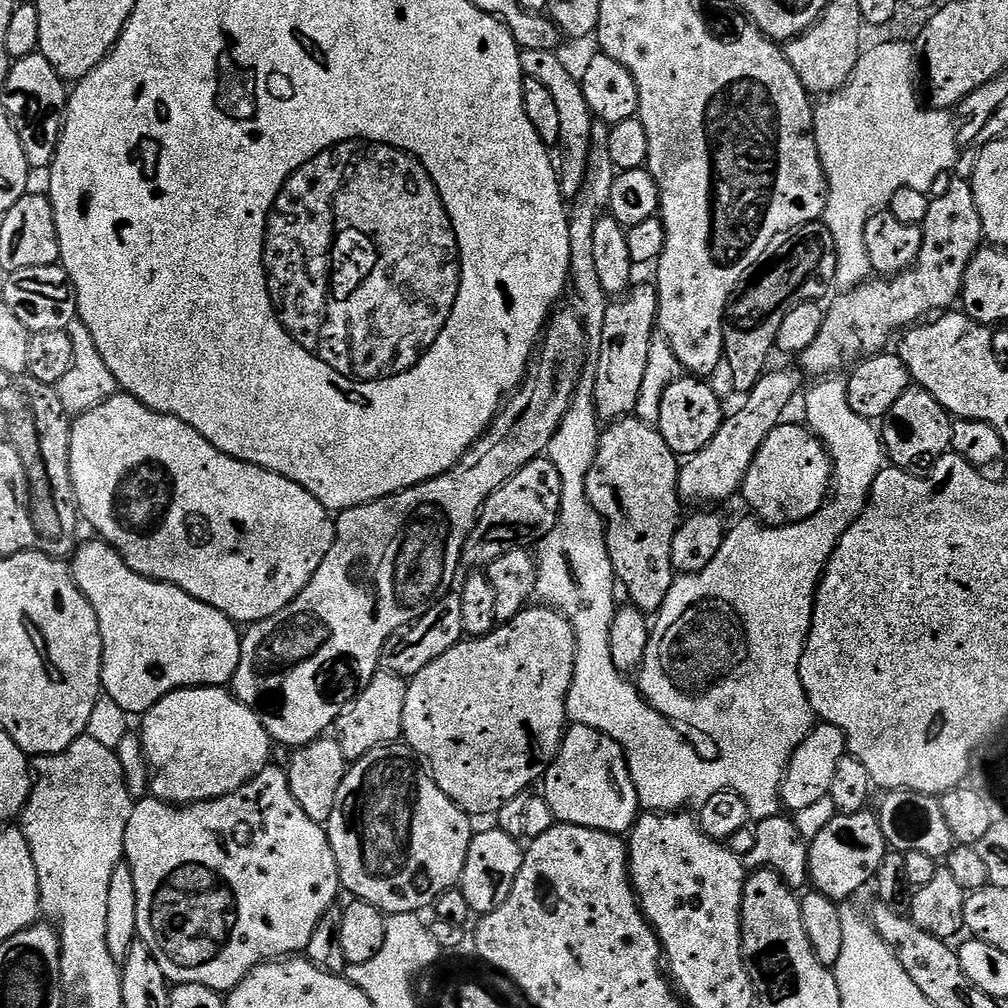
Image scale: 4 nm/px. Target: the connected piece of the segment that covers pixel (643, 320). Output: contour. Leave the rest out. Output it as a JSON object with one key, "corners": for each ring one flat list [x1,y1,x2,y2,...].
{"corners":[[651,283,639,284,629,288,623,296,613,299,606,310,602,342,597,351,600,353,594,365,596,381,592,395,596,403,596,414,604,422,622,420,634,413,638,406,638,394,641,393,642,378,645,377,646,360,658,328,656,289]]}

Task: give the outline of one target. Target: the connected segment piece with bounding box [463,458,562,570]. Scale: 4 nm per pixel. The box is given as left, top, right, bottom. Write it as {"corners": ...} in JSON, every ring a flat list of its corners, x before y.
{"corners":[[547,458,531,460,510,482,506,482,480,509,474,530,464,547,463,563,469,569,484,570,502,554,515,548,528,548,544,539,550,530,554,530,560,516,562,502,562,478,554,462]]}

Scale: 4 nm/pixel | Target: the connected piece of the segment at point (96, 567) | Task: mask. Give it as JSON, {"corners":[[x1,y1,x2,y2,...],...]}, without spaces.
{"corners":[[91,538,76,552,76,557,70,560,72,576,76,579,76,584,82,590,84,597,94,606,94,614,98,614,98,630,102,634,102,692,103,695,109,696,118,702,118,706,129,714,143,714,149,712,153,706,163,697,169,696,172,692,177,692,180,688,214,688,224,686,232,679,232,675,238,670,240,661,240,641,242,639,241,629,235,620,232,620,222,610,214,610,214,606,206,606,206,602,198,602,186,590,182,590,173,584,163,584,161,580,148,580,144,576,139,576,129,564,106,541,99,538]]}

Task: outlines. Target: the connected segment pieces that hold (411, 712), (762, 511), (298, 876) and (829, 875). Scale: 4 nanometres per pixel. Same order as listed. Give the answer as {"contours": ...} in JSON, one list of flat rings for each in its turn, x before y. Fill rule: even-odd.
{"contours":[[[529,606,518,615,505,619,496,629,485,636,465,638,455,644,446,654,434,658,430,666,426,666,418,675,408,680,408,693,406,694,406,710,404,711,403,739,409,748,420,757,421,761,430,769,432,777,438,786,453,800,454,803,473,818,479,816,495,817,497,812,510,802,510,798,525,795,532,783,539,781,547,772,554,758,560,753,560,743,564,740,568,718,568,691,574,678,576,665,576,635,572,624,555,608,547,606]],[[781,422,774,430,770,430,770,438,762,442,762,450,750,462,750,470,746,470,746,478,742,489,742,497,752,507,751,515,768,526,782,524,797,524,800,520,810,518,829,499,832,486,832,458,828,449,819,438,813,434,812,429,800,424]],[[269,766,263,768,253,780,247,780,234,794,226,794,217,800,203,800,197,804,167,804,165,800,140,798,133,803,130,822,126,822,126,838,124,839,124,860,134,874,134,888,138,890,138,930,137,937,150,946,154,958,158,958,158,966,162,966,162,974,173,985,201,984,210,986,210,990,221,994,232,992,260,964,270,960,292,958,307,949,310,938,314,938,314,930,322,922,325,914,333,911,336,895,341,895,342,885,338,862,334,858,334,850,328,841,325,825,314,822,308,817,306,810,298,806,298,798,290,790,287,771,283,767]],[[875,811,838,814,822,826,820,833,808,845,808,879,811,887,831,900,845,902,855,892,862,891,867,884,869,887,875,881,889,851,880,817]]]}

